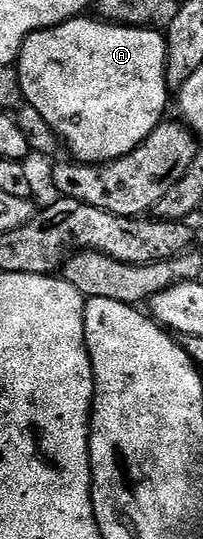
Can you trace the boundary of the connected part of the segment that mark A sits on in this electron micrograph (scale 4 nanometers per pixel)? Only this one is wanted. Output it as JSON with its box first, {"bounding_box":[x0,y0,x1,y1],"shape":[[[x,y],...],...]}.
{"bounding_box":[17,18,169,164],"shape":[[[87,18],[66,20],[63,24],[54,24],[51,28],[42,28],[39,32],[30,32],[19,50],[17,71],[24,101],[33,110],[37,110],[37,114],[41,114],[41,118],[45,118],[45,122],[49,122],[49,126],[58,134],[65,148],[68,148],[75,155],[72,157],[84,164],[104,164],[106,160],[116,160],[129,154],[137,146],[141,146],[141,142],[145,142],[145,138],[149,138],[149,134],[153,134],[153,130],[164,119],[163,111],[166,110],[167,104],[169,108],[167,42],[164,33],[152,27],[124,28],[121,24],[108,24],[98,18],[83,19]]]}

